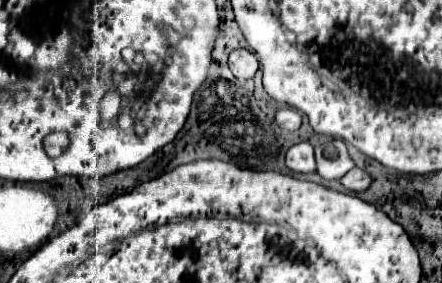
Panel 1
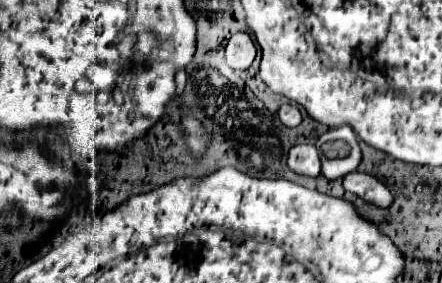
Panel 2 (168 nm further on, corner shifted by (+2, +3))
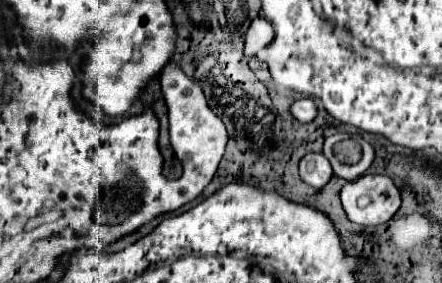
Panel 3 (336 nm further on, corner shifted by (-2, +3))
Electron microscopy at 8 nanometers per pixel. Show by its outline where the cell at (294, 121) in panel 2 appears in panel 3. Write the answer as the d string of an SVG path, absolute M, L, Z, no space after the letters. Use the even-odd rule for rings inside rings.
M300 99L300 101L292 103L290 113L292 113L294 119L298 119L302 123L308 123L316 117L316 105L312 103L312 99Z

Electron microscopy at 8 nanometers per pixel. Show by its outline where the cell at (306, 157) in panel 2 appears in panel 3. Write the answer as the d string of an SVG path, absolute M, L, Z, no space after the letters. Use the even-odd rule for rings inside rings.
M306 153L300 159L300 177L310 187L322 189L332 177L330 161L322 153Z

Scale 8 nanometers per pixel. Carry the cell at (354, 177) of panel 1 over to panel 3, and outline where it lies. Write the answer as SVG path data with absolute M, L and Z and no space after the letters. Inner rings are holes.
M362 175L346 183L340 197L348 219L364 227L386 223L400 207L400 191L386 175Z

